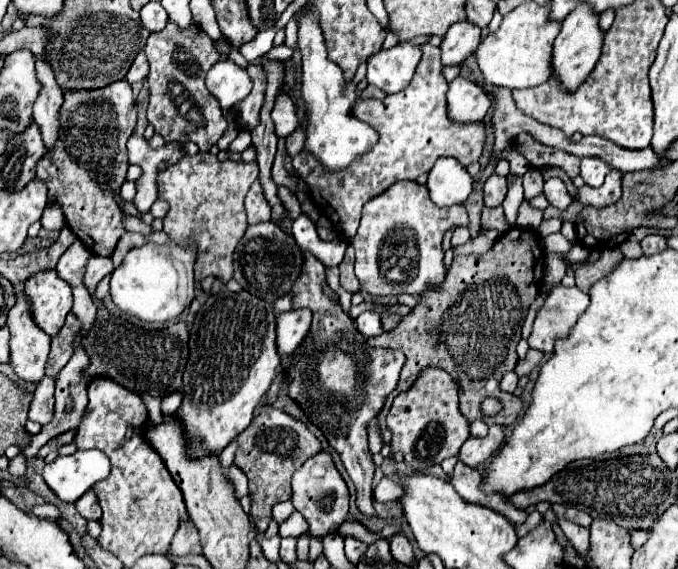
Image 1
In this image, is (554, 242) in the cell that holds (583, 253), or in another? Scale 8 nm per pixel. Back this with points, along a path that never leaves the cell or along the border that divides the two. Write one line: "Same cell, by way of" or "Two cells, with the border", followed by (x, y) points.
Two cells, with the border (565, 255), (567, 255), (567, 253), (572, 249), (572, 247), (578, 244), (578, 242)

